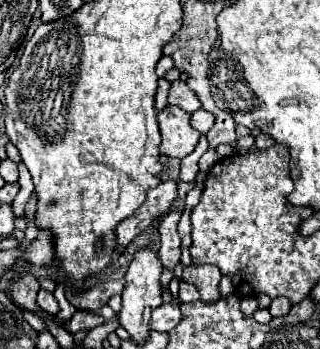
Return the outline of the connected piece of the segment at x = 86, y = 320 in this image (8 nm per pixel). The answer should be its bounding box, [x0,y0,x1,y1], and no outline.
[67,311,105,333]

